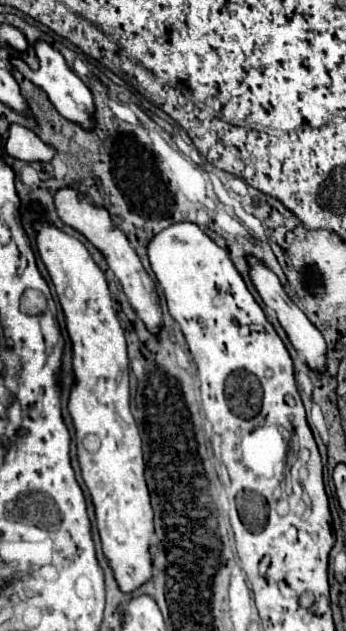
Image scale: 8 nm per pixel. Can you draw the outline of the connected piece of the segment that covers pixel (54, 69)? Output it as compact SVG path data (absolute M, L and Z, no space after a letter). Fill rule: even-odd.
M37 40L33 44L33 50L35 50L41 66L39 66L37 72L31 72L27 78L33 80L37 86L41 86L47 92L49 100L53 102L53 106L57 108L57 112L63 118L73 120L73 122L81 122L81 126L93 126L93 118L91 118L91 114L93 114L93 96L91 96L89 88L71 72L65 58L61 56L61 52L57 52L53 46L49 46L43 40Z

